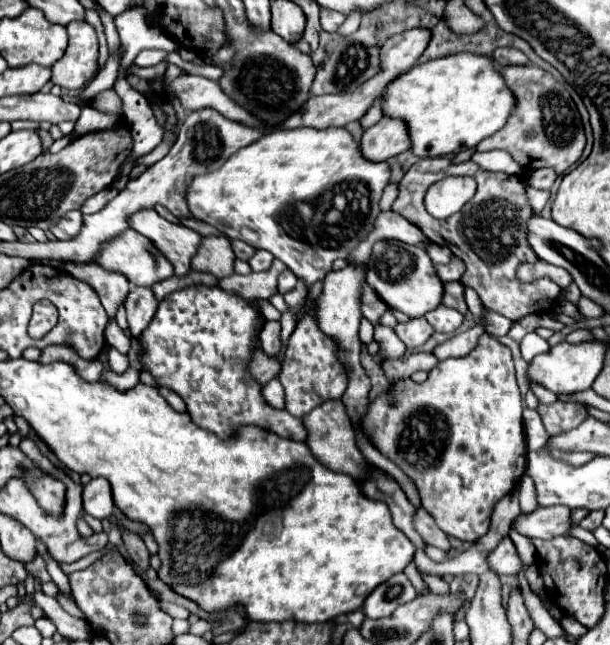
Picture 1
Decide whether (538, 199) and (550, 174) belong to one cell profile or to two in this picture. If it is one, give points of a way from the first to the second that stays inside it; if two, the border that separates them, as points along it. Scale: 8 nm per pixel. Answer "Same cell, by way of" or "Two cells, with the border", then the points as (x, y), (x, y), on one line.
Two cells, with the border (526, 183), (539, 190), (549, 190)

